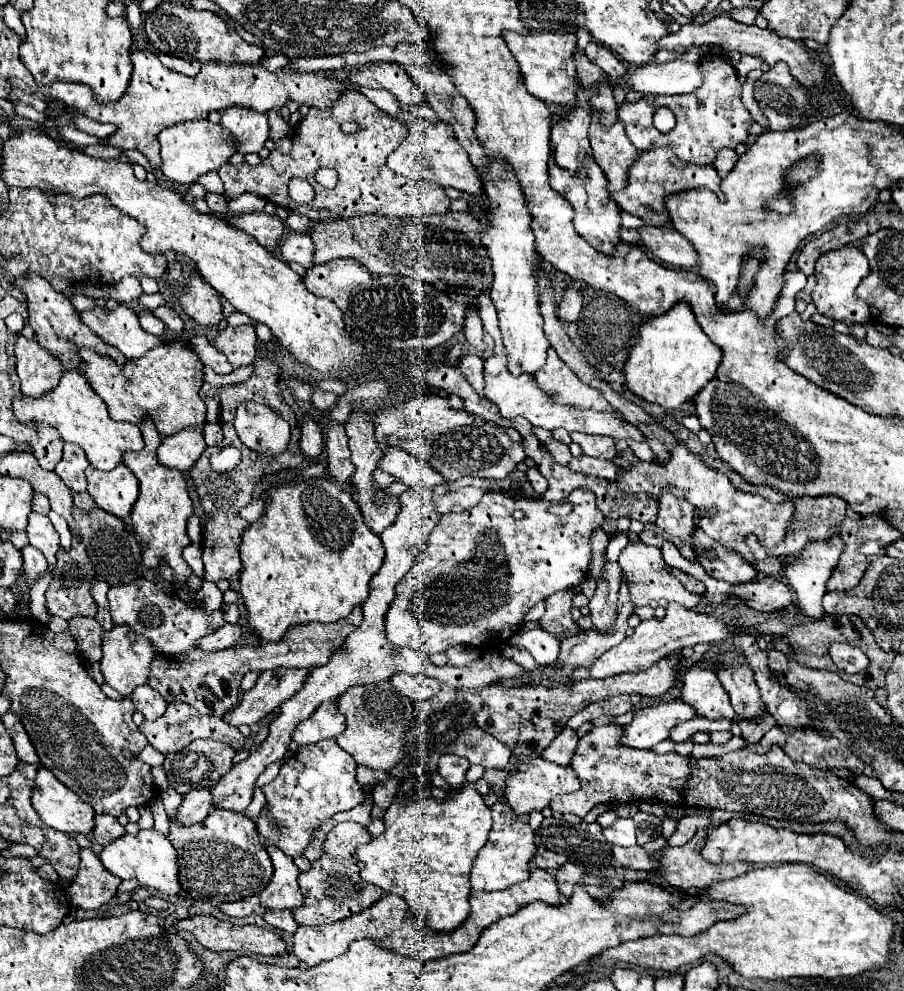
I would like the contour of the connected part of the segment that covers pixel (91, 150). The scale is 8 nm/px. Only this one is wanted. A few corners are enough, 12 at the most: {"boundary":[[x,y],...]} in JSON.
{"boundary":[[110,145],[84,147],[86,155],[114,159],[122,151]]}

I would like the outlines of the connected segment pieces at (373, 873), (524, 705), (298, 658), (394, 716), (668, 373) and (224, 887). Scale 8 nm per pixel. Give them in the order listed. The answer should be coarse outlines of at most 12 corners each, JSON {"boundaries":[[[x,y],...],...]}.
{"boundaries":[[[474,783],[392,805],[360,877],[434,931],[470,913],[492,827]],[[678,655],[642,673],[510,691],[458,689],[476,723],[536,757],[574,713],[620,693],[664,695]],[[302,623],[284,639],[162,655],[148,685],[222,717],[248,671],[320,667],[358,629]],[[390,681],[336,699],[336,743],[358,765],[388,771],[402,759],[414,701]],[[680,301],[640,325],[628,389],[674,409],[722,351]],[[214,809],[168,839],[186,897],[258,895],[274,867],[256,825]]]}

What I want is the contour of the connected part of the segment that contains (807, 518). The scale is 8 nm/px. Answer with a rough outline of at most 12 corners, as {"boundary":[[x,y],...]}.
{"boundary":[[796,497],[792,533],[768,551],[748,537],[756,559],[792,555],[810,539],[830,539],[848,503],[840,497]]}

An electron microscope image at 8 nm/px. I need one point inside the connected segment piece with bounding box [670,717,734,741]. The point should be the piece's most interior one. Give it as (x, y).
(681, 732)

